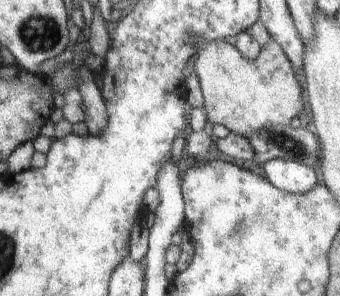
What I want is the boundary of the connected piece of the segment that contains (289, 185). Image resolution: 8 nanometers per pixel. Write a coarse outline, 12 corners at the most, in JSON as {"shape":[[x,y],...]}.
{"shape":[[272,159],[266,178],[287,193],[304,194],[319,173],[299,160]]}

